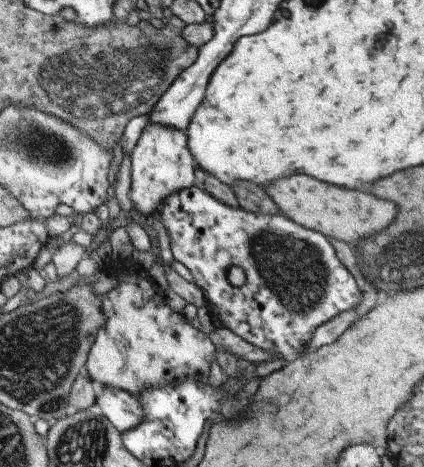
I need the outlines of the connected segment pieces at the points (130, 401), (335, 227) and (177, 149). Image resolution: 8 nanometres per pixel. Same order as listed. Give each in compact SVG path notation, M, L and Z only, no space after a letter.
M101 388L96 397L96 404L102 408L105 417L120 433L128 432L130 428L138 426L144 418L144 410L138 398L114 388Z
M304 174L276 180L272 182L272 186L266 186L266 192L276 202L280 213L292 219L292 222L324 236L346 242L353 251L358 250L356 242L360 238L386 228L396 216L396 206L388 200L374 198L372 194L360 190L348 190L348 188L324 184Z
M147 124L133 149L131 162L131 187L129 198L134 208L145 218L156 216L170 194L188 190L196 184L194 158L188 148L188 136L181 130L172 130L160 124Z

